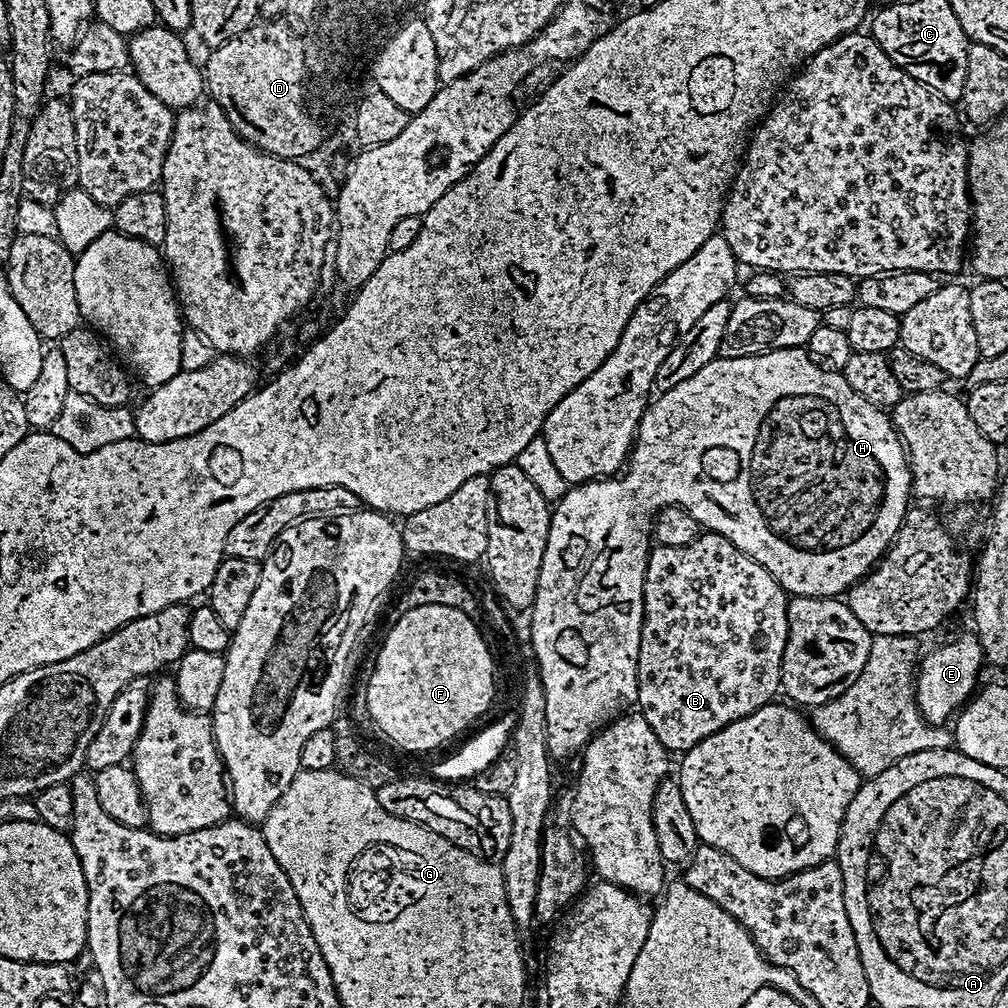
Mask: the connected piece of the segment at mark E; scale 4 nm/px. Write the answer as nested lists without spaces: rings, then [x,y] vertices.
[[[971,631],[962,633],[957,640],[948,640],[945,644],[938,645],[933,652],[928,652],[925,656],[923,653],[914,676],[914,687],[916,704],[920,707],[924,719],[937,726],[951,721],[977,691],[976,679],[980,676],[980,667],[985,667],[985,664],[980,639]]]

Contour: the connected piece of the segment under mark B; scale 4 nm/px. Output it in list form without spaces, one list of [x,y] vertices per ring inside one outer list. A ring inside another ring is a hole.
[[[705,531],[694,542],[681,548],[653,547],[648,553],[646,578],[644,579],[644,621],[638,637],[636,653],[636,700],[641,704],[642,715],[650,722],[650,730],[658,734],[658,742],[672,754],[683,754],[693,748],[702,738],[722,730],[730,722],[758,710],[773,699],[775,692],[781,691],[780,667],[782,654],[788,637],[788,602],[780,583],[772,577],[757,560],[750,559],[745,552],[738,550],[725,536]]]

